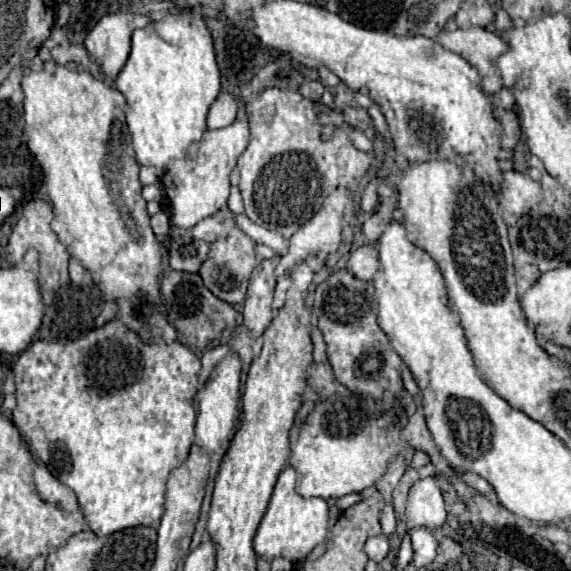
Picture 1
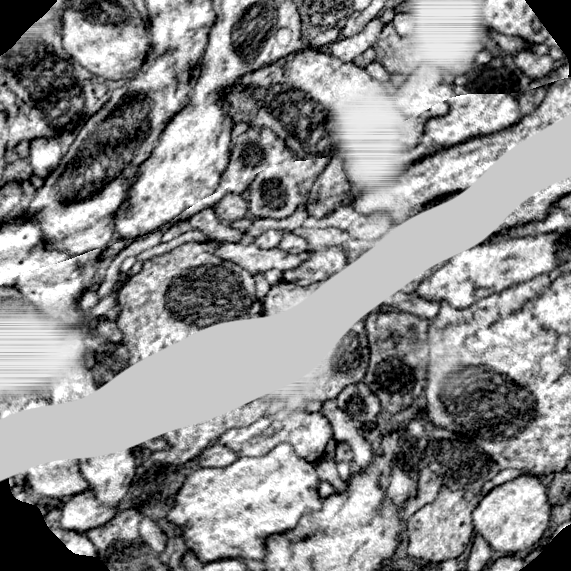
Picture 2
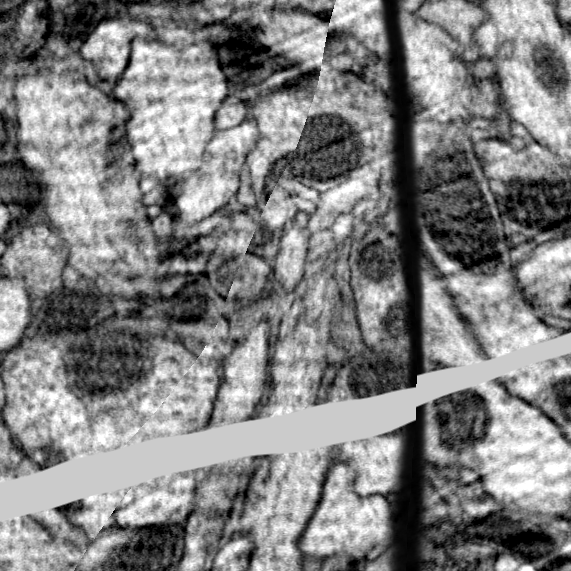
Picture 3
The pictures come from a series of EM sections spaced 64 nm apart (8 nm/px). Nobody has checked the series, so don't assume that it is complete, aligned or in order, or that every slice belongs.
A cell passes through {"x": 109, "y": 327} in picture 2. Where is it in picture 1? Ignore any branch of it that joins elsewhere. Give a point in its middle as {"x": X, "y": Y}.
{"x": 312, "y": 90}

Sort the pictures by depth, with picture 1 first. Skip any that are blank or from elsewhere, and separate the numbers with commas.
1, 3, 2

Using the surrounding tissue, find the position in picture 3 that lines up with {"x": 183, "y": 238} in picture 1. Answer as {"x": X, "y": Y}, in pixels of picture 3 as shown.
{"x": 188, "y": 237}

